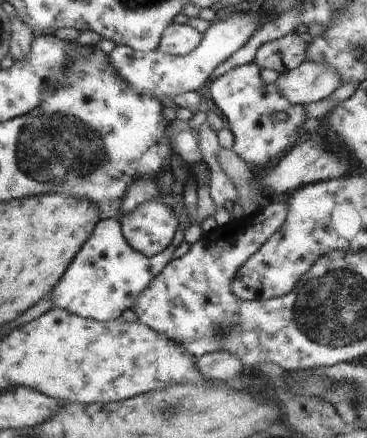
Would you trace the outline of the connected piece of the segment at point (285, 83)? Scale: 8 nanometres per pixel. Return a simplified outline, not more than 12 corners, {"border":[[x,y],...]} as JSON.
{"border":[[306,60],[276,84],[290,104],[327,99],[343,80]]}

